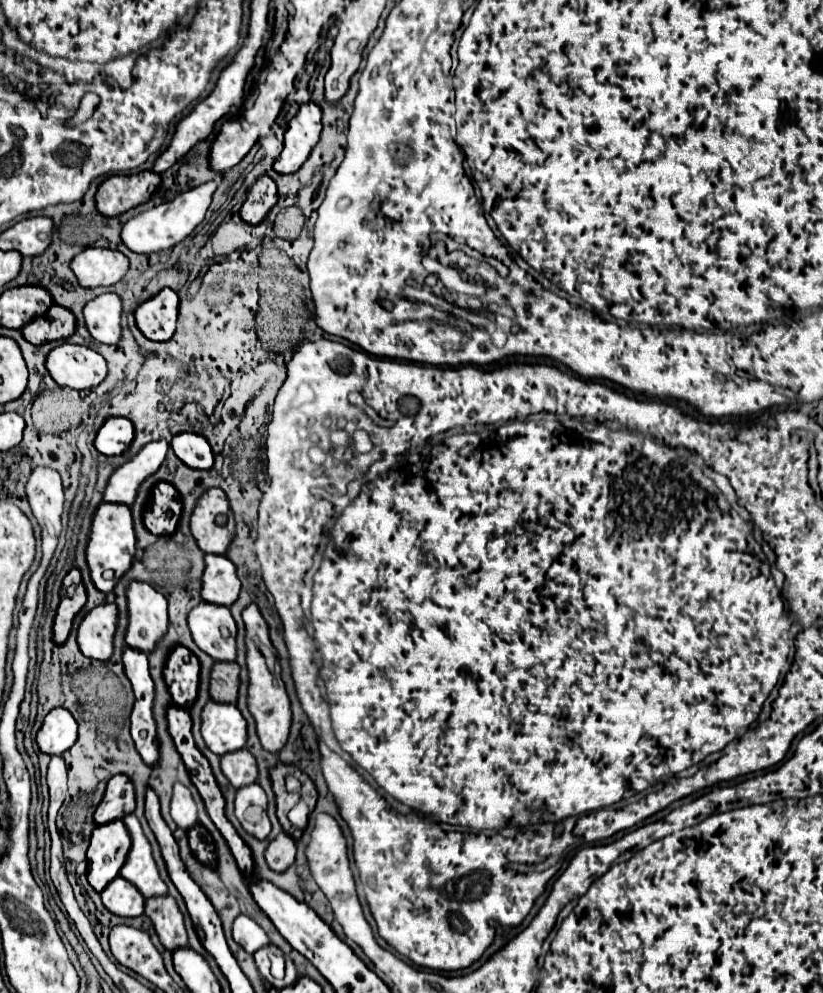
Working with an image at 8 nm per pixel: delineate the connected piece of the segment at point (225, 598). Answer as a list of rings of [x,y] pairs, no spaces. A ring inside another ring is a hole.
[[[205,555],[203,599],[217,605],[233,605],[239,599],[241,579],[225,555]]]

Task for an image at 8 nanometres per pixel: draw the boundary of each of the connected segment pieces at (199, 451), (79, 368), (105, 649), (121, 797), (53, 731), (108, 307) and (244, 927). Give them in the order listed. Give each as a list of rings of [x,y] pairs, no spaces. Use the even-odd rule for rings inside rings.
[[[197,433],[175,435],[171,439],[171,449],[191,469],[211,469],[215,463],[215,453],[209,441]]]
[[[63,343],[47,355],[51,377],[71,389],[93,389],[107,377],[107,361],[89,347]]]
[[[111,605],[95,607],[79,625],[77,643],[83,655],[99,661],[107,661],[113,655],[113,637],[117,631],[119,611]],[[95,613],[101,613],[95,617]]]
[[[115,775],[107,783],[107,791],[103,801],[95,811],[95,823],[103,825],[115,819],[123,819],[125,815],[135,811],[135,789],[127,775]]]
[[[63,707],[53,709],[45,717],[45,723],[37,733],[39,749],[49,755],[61,755],[67,749],[71,749],[75,741],[77,741],[77,721],[73,719],[73,715]]]
[[[103,293],[91,299],[85,309],[85,323],[91,337],[99,343],[115,345],[121,339],[121,313],[123,299],[117,293]],[[101,301],[101,307],[99,307]]]
[[[239,915],[233,923],[233,939],[235,943],[239,943],[247,953],[255,953],[261,947],[269,945],[269,937],[267,933],[247,915]]]

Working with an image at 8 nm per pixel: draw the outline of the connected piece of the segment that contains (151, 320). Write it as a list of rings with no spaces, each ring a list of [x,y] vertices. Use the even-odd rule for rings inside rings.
[[[163,289],[149,301],[137,307],[137,327],[151,341],[169,341],[175,333],[179,317],[179,295],[173,289]]]

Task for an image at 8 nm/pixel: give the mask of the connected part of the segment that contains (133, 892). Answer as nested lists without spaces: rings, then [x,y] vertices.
[[[113,879],[113,883],[109,883],[109,887],[105,887],[105,891],[101,893],[103,905],[121,917],[137,917],[143,913],[145,907],[145,899],[143,895],[127,881],[127,879]]]

